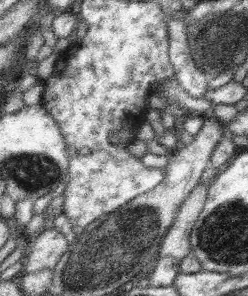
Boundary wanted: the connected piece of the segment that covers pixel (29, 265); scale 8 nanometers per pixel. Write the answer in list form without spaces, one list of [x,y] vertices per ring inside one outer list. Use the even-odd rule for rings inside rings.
[[[54,227],[39,231],[31,238],[31,251],[23,263],[21,273],[31,274],[39,270],[53,270],[67,251],[70,235],[61,234]]]

